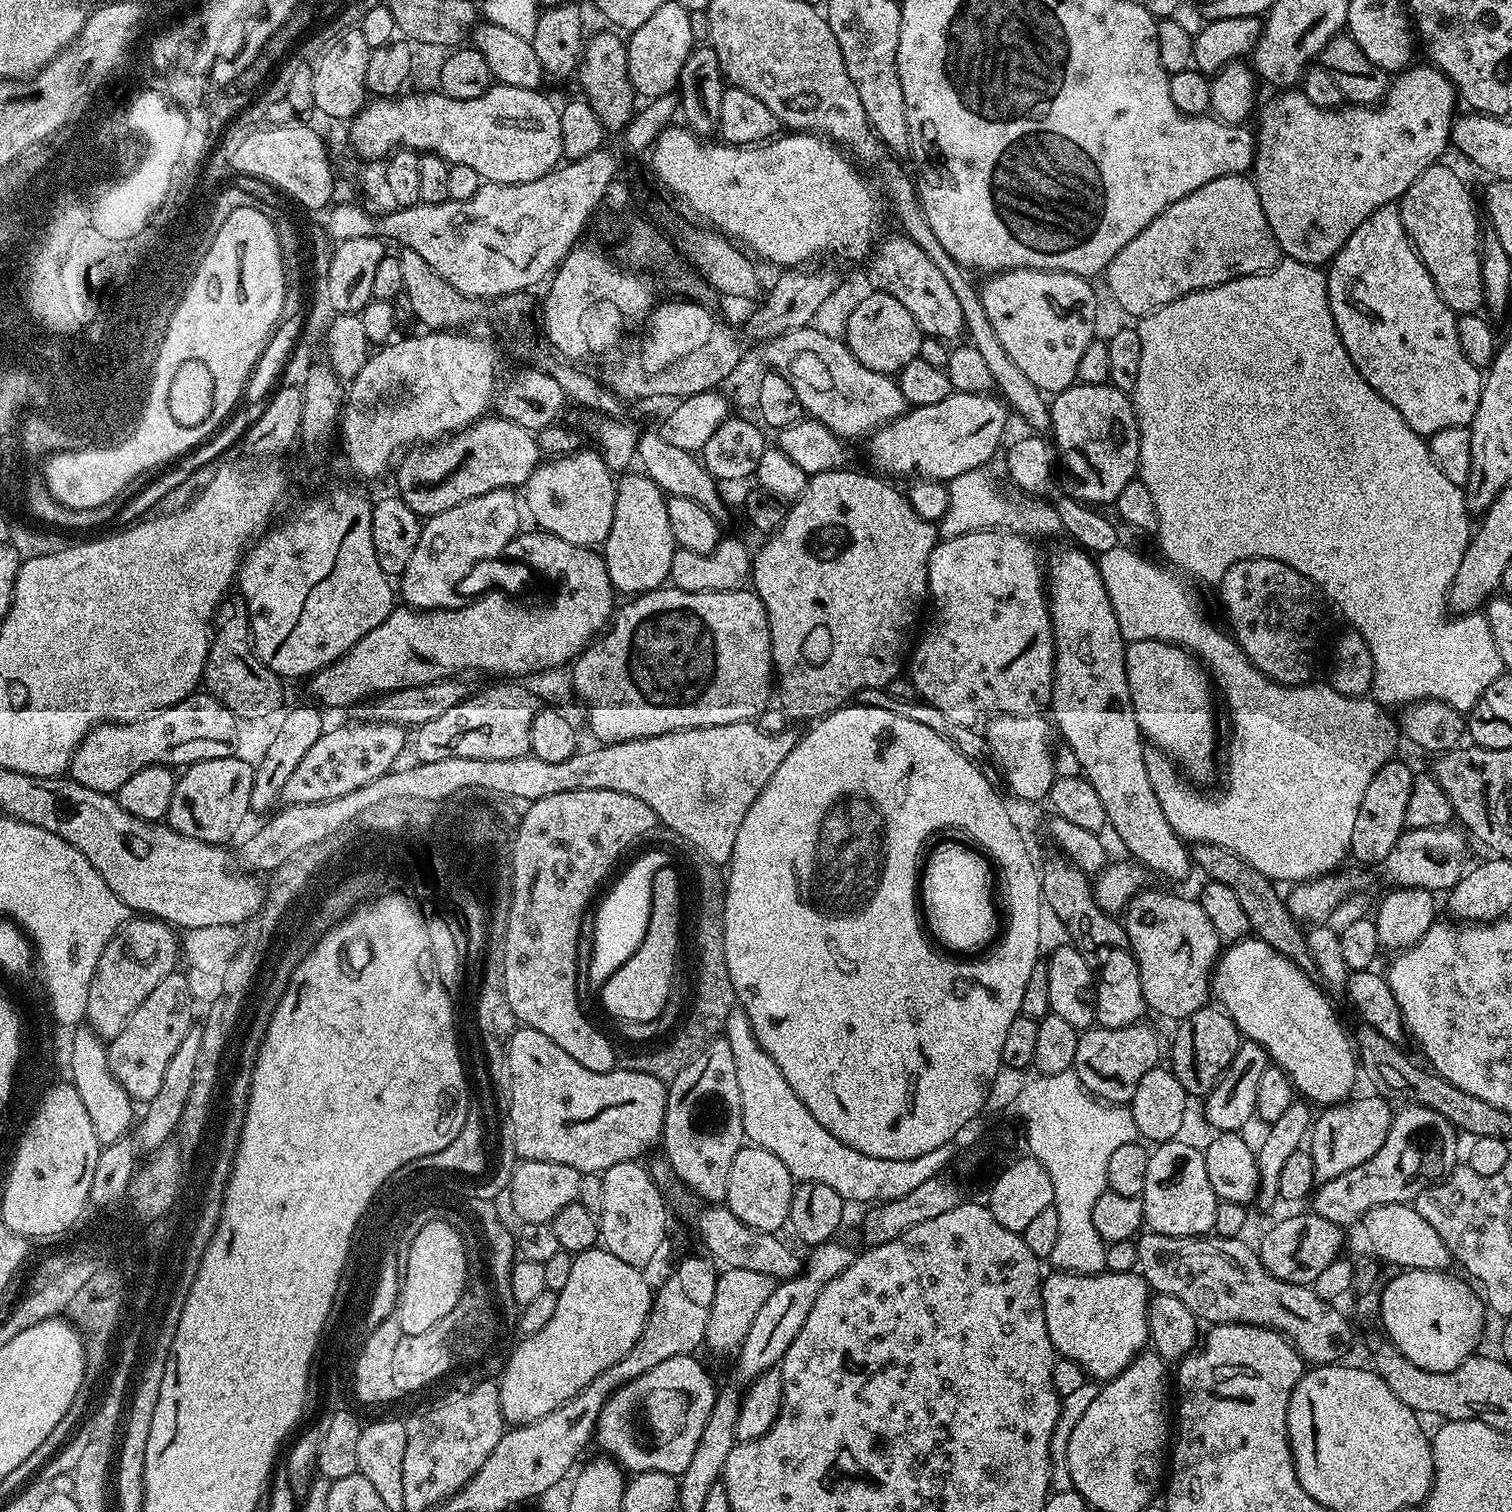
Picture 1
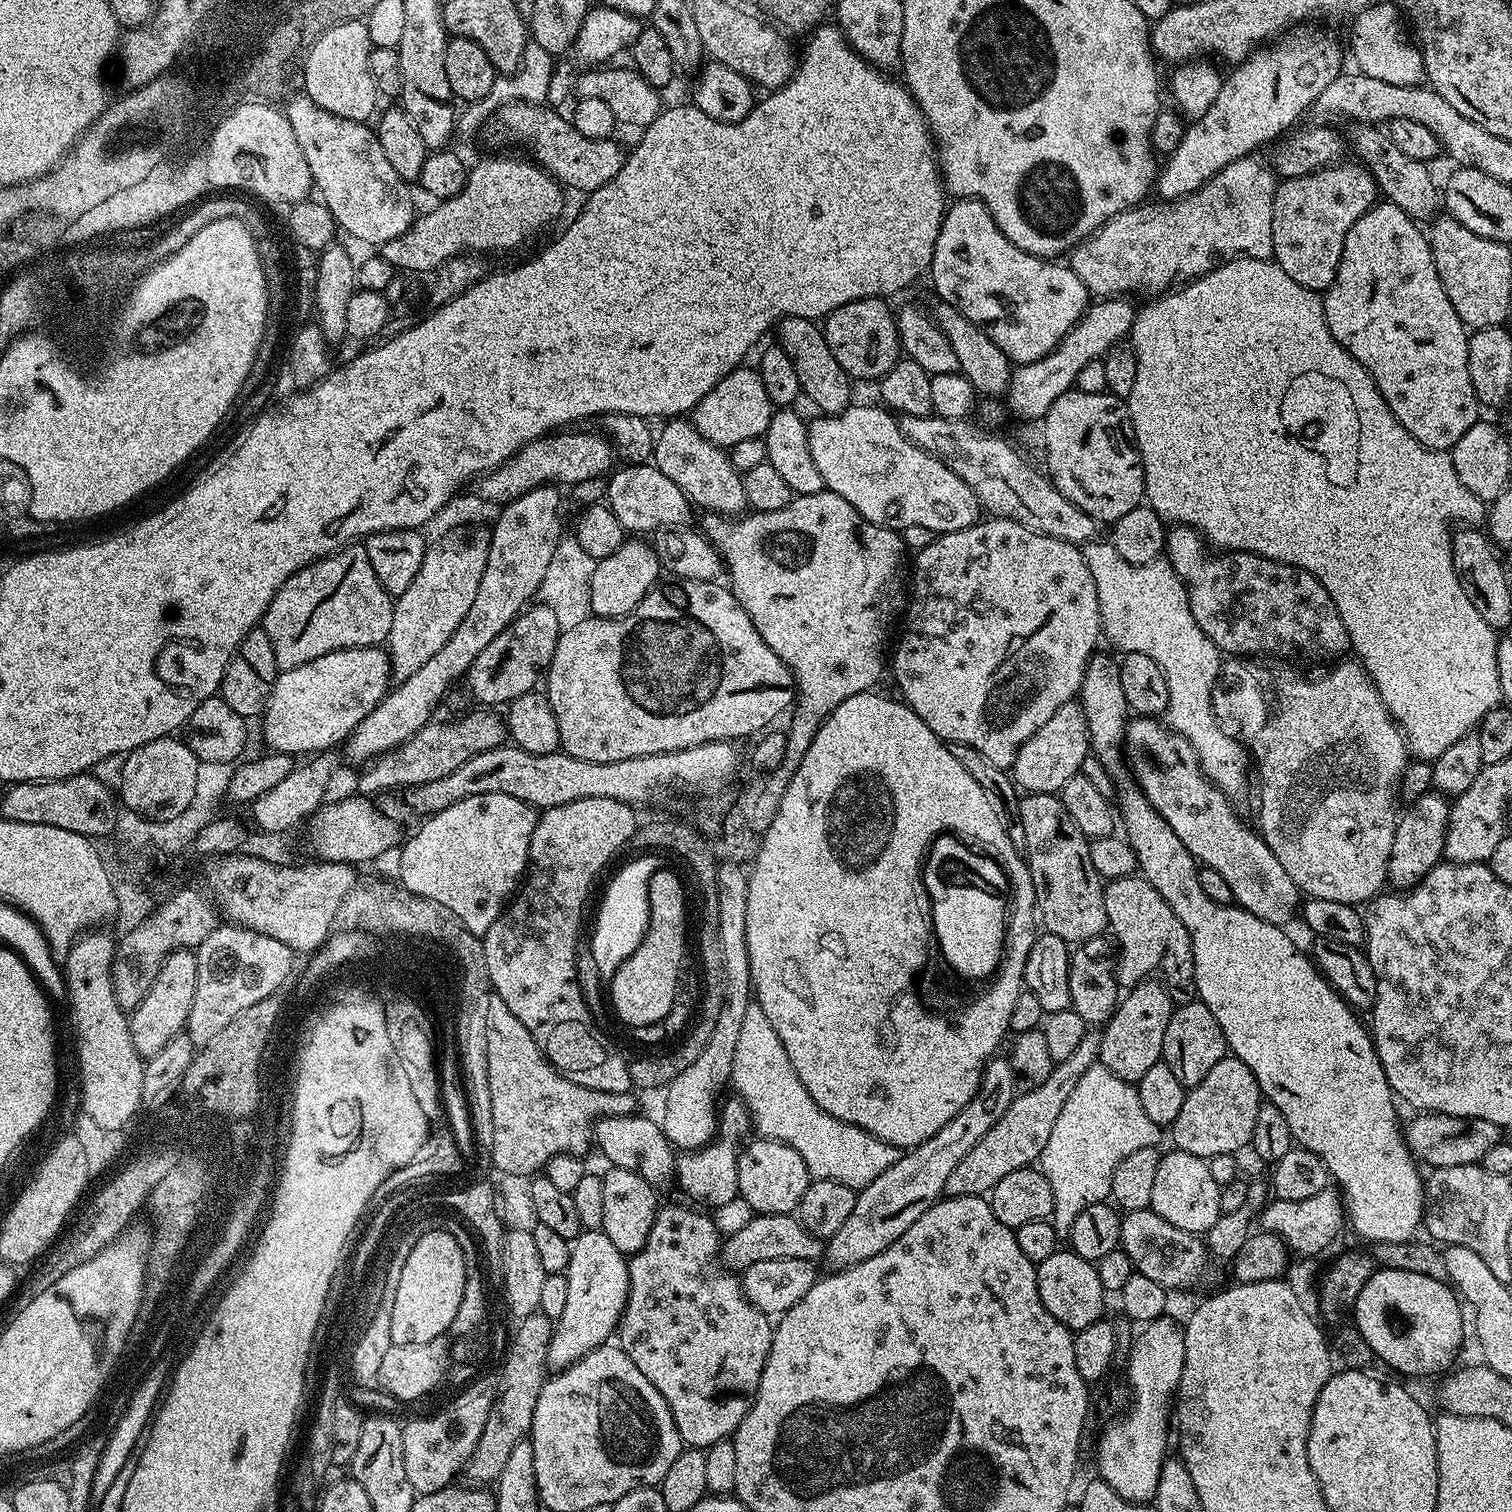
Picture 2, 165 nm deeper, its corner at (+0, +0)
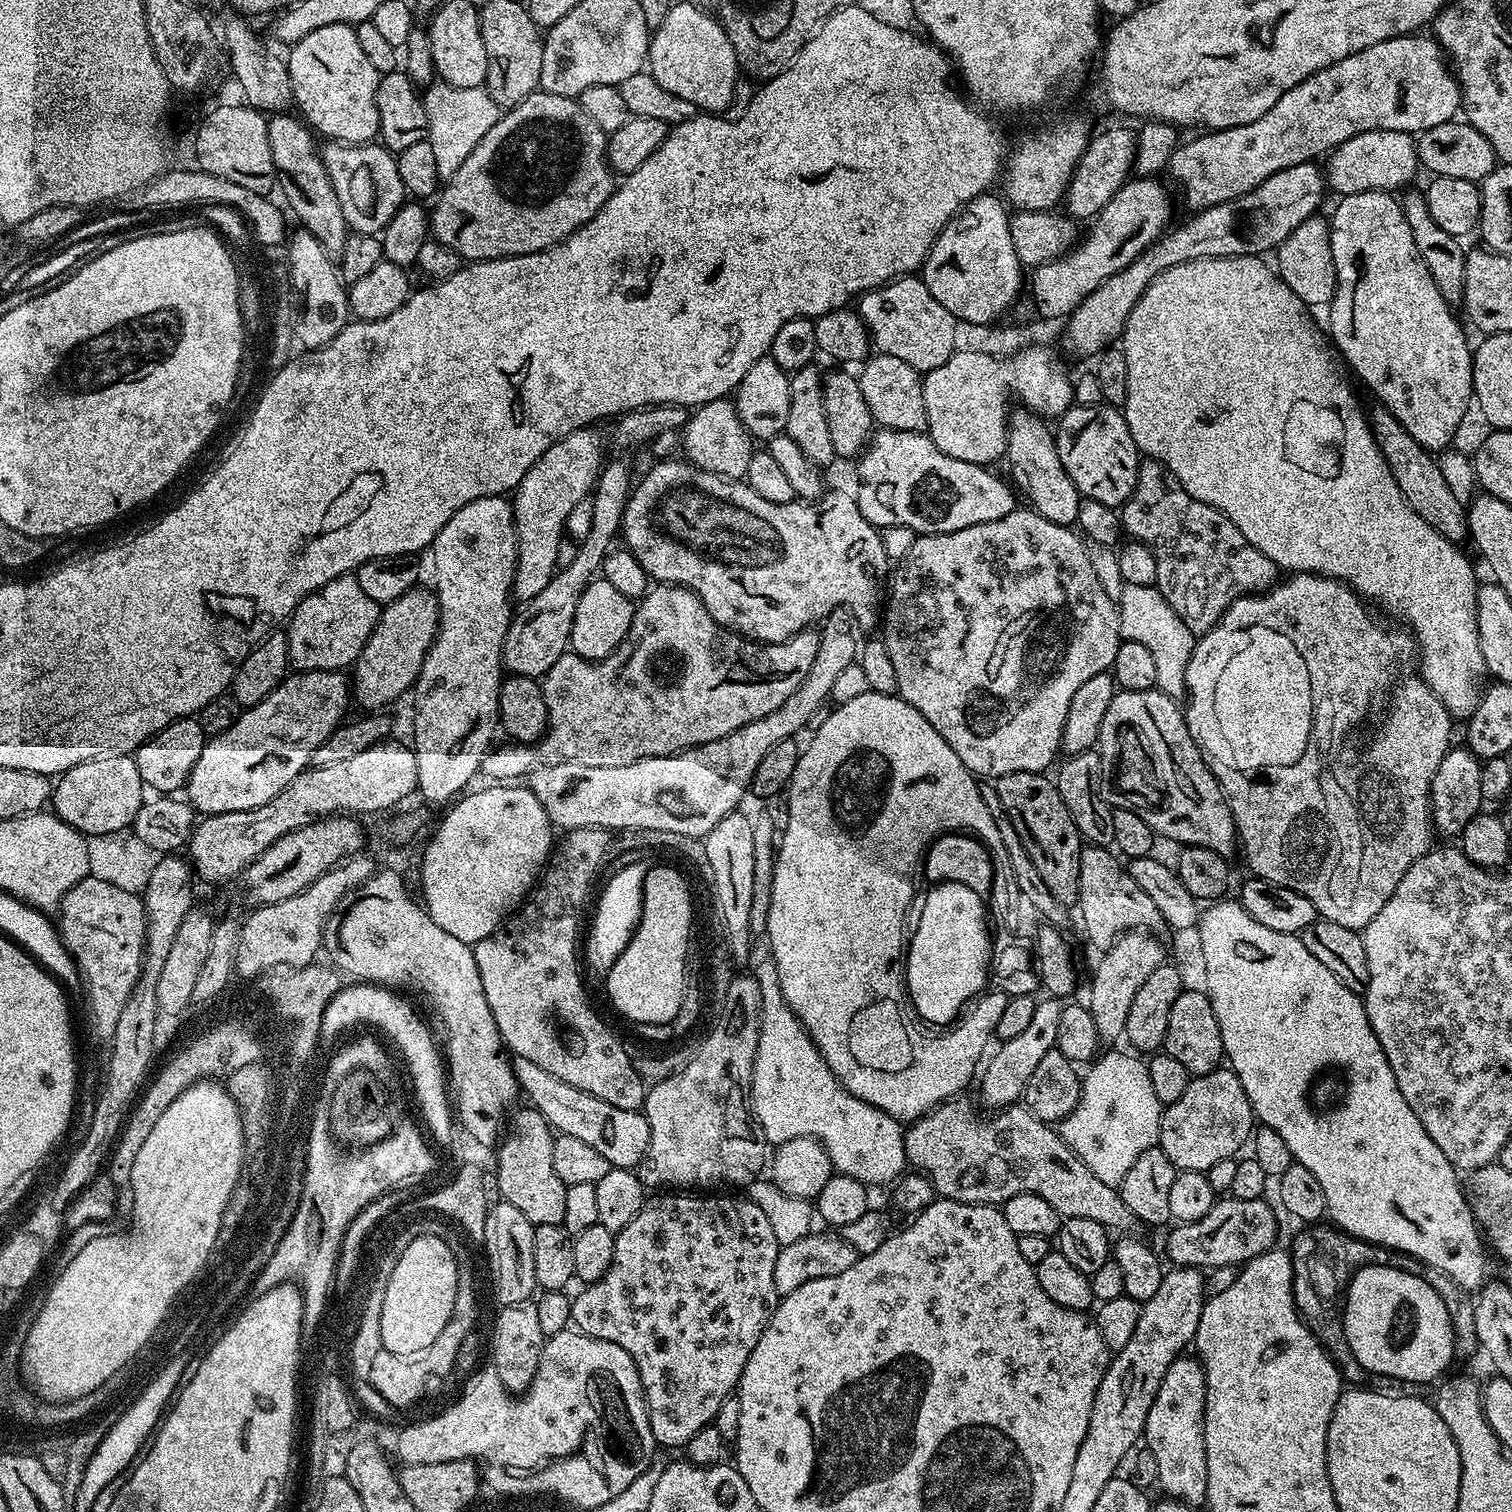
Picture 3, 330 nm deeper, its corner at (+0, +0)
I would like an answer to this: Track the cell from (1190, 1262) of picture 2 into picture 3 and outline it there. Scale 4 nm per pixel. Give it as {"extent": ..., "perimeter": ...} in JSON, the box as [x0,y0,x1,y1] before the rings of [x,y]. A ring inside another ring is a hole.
{"extent":[904,1098,1134,1230],"perimeter":[[[953,1098],[945,1100],[943,1104],[932,1109],[932,1111],[926,1113],[925,1116],[920,1116],[917,1120],[911,1121],[911,1123],[907,1125],[905,1131],[904,1145],[906,1146],[908,1164],[911,1167],[914,1166],[915,1168],[913,1169],[915,1171],[928,1177],[932,1183],[933,1191],[939,1197],[948,1200],[962,1201],[967,1204],[991,1204],[993,1206],[998,1206],[1018,1193],[1036,1193],[1039,1197],[1046,1199],[1046,1202],[1050,1202],[1050,1206],[1054,1206],[1054,1210],[1058,1210],[1058,1214],[1061,1218],[1094,1218],[1094,1222],[1098,1222],[1103,1228],[1109,1230],[1115,1230],[1115,1228],[1128,1228],[1130,1226],[1133,1227],[1134,1221],[1130,1214],[1130,1209],[1126,1206],[1126,1202],[1122,1202],[1119,1189],[1112,1188],[1106,1183],[1099,1181],[1099,1179],[1095,1177],[1094,1172],[1069,1150],[1069,1147],[1066,1146],[1064,1140],[1059,1136],[1059,1133],[1043,1120],[1040,1120],[1035,1113],[1029,1111],[1028,1108],[1024,1106],[1013,1106],[1011,1108],[1002,1108],[993,1111],[991,1114],[984,1114],[988,1116],[979,1116],[979,1114],[976,1113],[977,1105],[975,1103],[972,1105],[970,1101],[964,1099],[965,1098]]]}

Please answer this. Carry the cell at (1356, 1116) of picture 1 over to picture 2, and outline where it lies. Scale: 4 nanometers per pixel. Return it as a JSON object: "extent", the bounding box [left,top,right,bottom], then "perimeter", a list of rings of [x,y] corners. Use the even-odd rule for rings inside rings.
{"extent":[1403,1112,1502,1169],"perimeter":[[[1421,1112],[1413,1117],[1409,1124],[1403,1125],[1404,1140],[1417,1161],[1424,1163],[1425,1160],[1429,1169],[1480,1164],[1486,1150],[1502,1140],[1502,1129],[1494,1122],[1486,1122],[1486,1118],[1466,1118],[1437,1112]]]}

